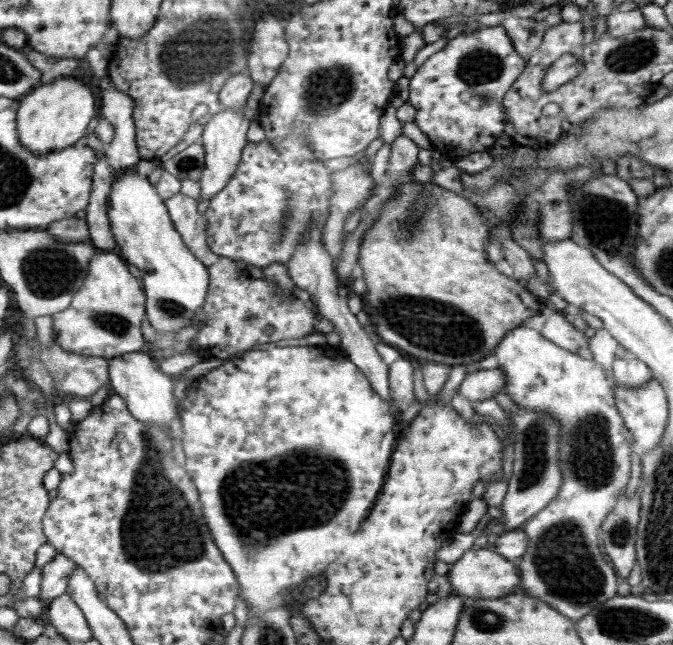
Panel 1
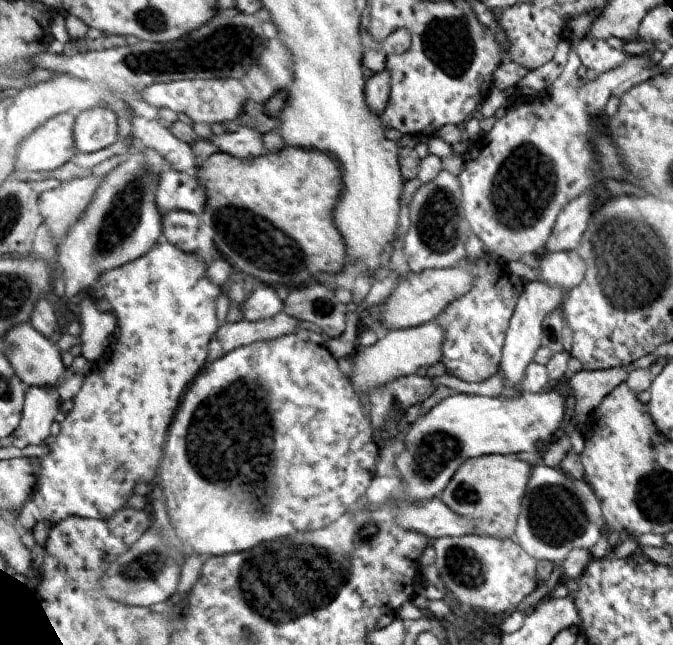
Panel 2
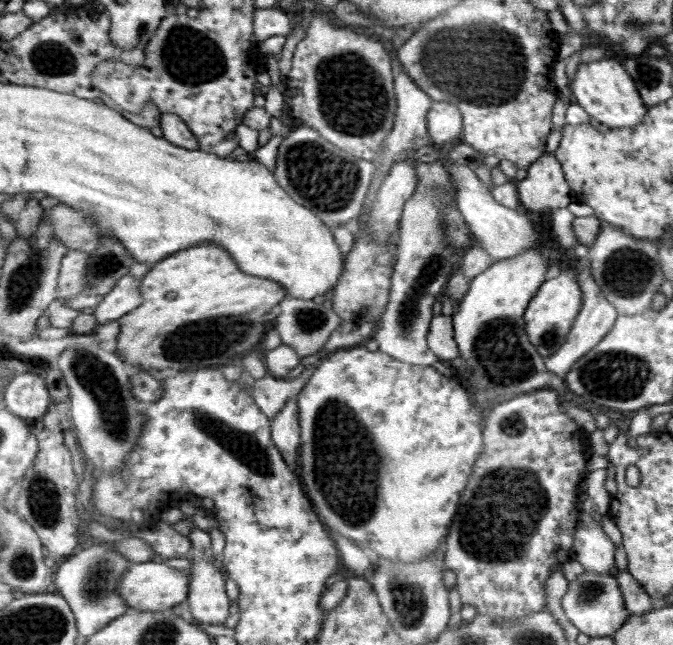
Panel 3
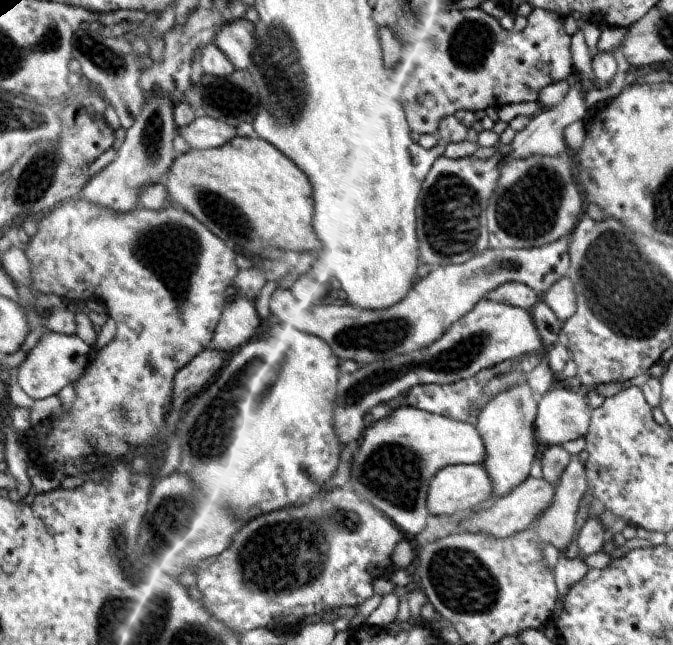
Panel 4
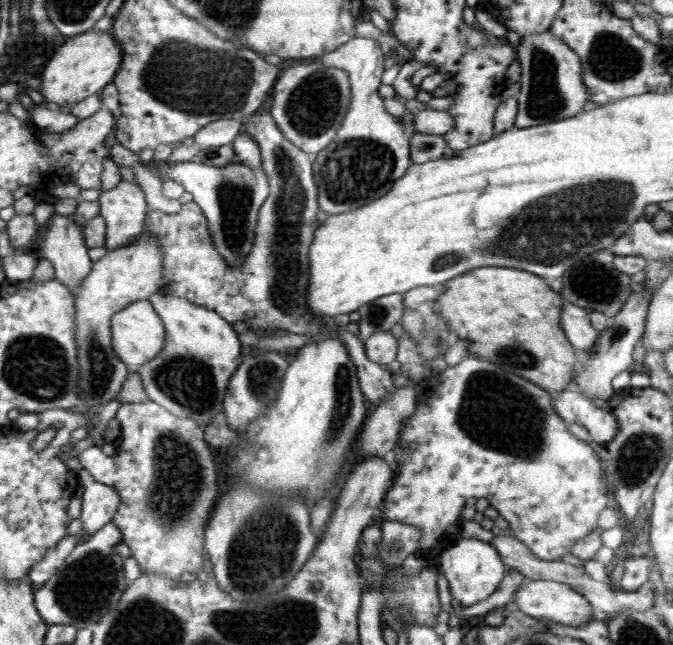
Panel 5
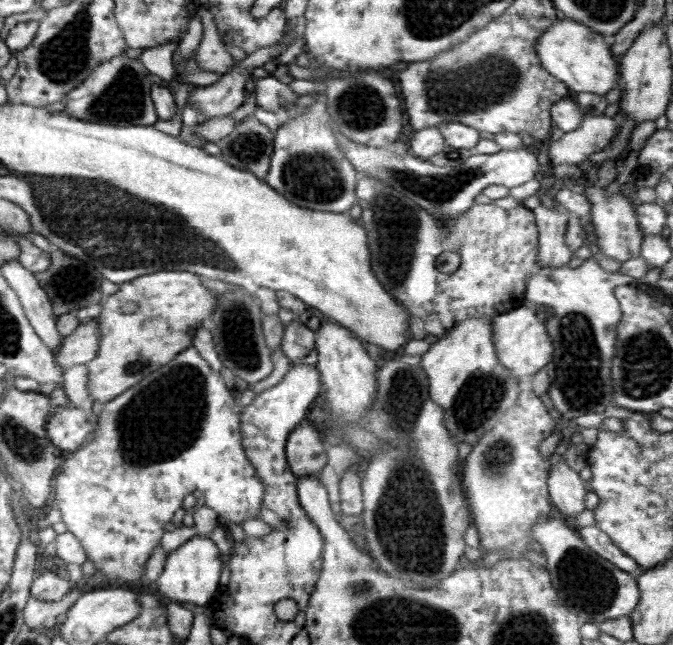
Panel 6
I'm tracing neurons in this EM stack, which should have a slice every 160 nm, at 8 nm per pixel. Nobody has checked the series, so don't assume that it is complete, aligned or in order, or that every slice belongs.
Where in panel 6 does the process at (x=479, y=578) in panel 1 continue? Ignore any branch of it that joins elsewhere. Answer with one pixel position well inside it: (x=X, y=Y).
(x=96, y=614)

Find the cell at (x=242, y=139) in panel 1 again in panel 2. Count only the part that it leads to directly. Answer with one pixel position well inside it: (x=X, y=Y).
(x=524, y=331)

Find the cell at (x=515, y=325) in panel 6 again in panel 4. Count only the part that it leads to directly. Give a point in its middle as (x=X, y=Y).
(x=462, y=487)

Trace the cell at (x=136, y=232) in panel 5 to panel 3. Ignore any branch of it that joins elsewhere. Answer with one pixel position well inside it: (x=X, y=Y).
(x=546, y=188)

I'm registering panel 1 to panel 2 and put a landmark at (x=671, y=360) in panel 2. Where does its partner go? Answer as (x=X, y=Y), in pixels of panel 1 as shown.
(x=96, y=86)

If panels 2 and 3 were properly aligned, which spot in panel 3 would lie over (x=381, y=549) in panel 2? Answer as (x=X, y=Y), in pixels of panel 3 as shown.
(x=541, y=430)

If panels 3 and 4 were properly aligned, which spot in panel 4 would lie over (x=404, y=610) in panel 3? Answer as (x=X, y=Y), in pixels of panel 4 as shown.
(x=140, y=548)

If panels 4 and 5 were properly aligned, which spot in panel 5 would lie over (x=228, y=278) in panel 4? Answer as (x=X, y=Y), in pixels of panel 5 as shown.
(x=437, y=381)

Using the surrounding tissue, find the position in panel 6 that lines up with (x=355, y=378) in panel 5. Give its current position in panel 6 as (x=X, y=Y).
(x=317, y=378)

